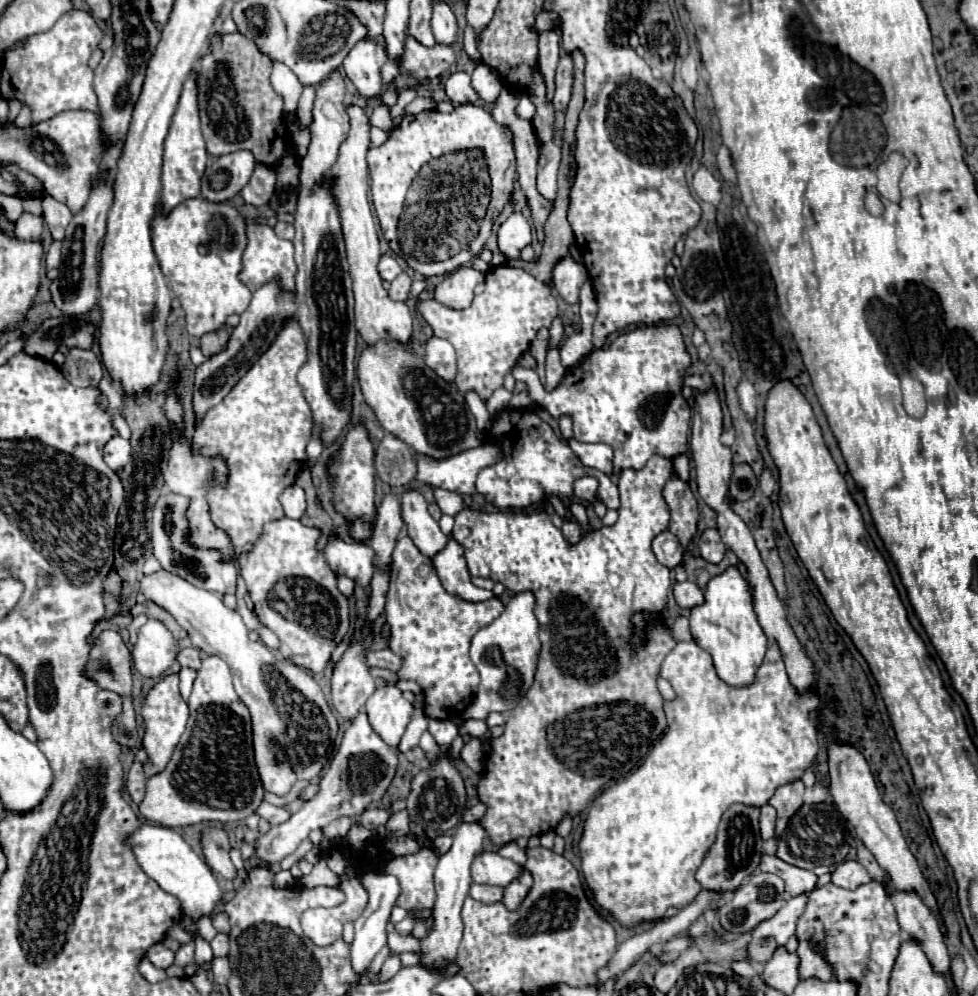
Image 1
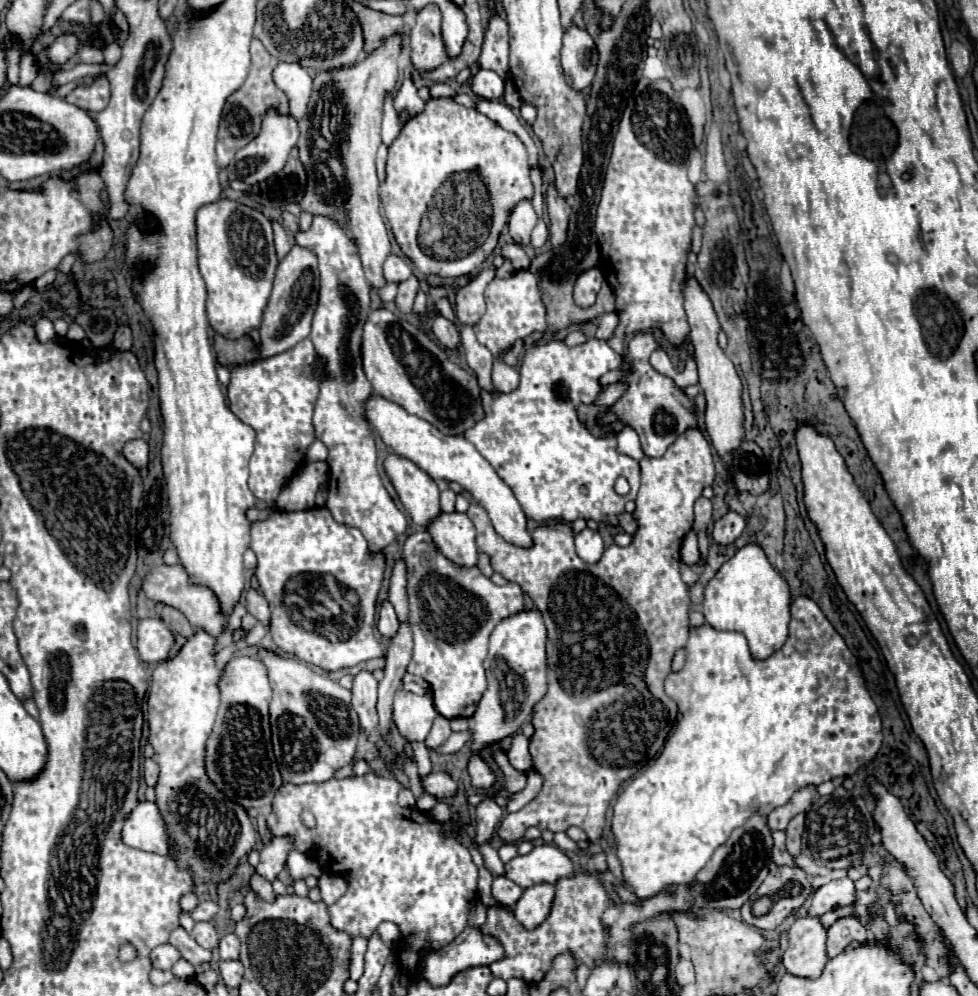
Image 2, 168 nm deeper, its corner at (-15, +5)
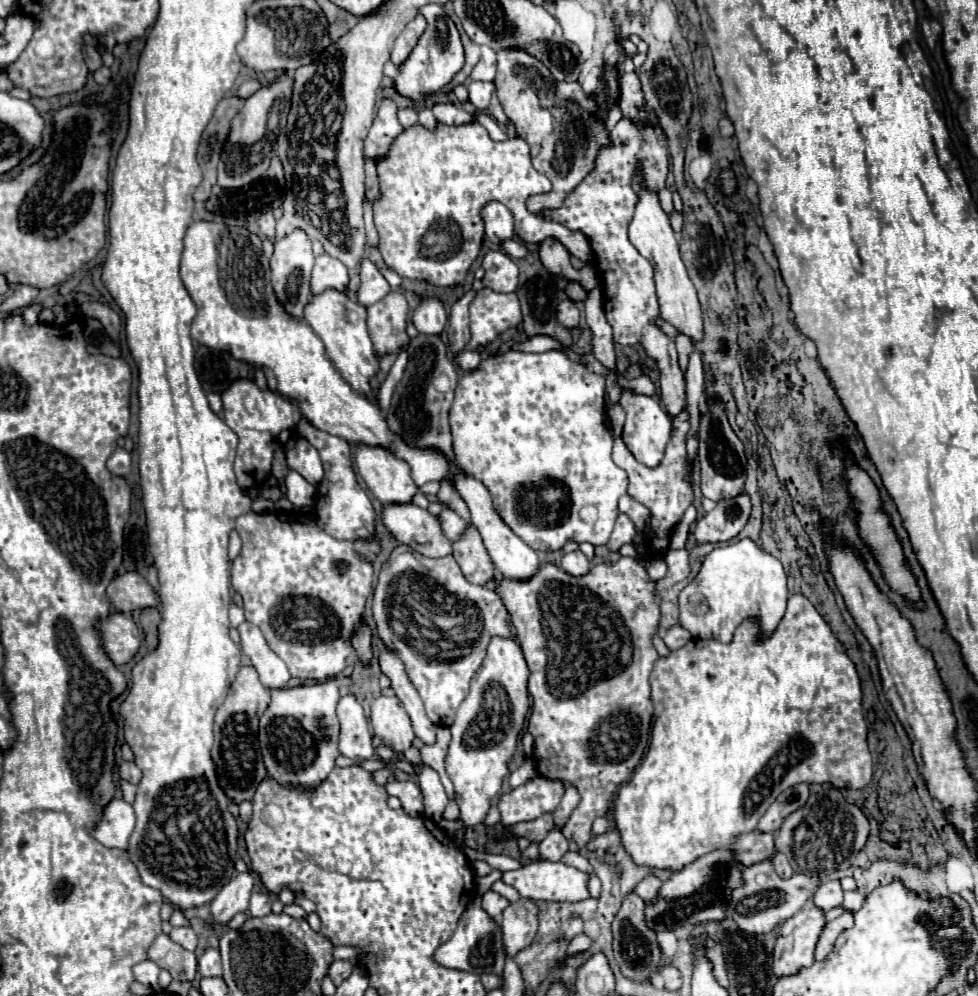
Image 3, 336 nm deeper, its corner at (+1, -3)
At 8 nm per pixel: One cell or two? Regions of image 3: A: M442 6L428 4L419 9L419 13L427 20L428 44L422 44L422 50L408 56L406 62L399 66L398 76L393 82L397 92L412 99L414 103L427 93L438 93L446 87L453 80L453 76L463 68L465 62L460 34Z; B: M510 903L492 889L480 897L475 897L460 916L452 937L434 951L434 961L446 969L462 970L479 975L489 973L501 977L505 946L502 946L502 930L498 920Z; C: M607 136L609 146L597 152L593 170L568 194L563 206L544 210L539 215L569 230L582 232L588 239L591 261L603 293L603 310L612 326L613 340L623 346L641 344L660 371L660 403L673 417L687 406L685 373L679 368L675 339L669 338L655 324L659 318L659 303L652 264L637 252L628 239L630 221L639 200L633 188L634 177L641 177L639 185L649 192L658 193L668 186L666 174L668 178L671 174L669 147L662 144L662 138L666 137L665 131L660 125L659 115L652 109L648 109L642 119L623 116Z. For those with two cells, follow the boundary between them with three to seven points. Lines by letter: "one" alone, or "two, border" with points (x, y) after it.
A: one
B: two, border (480, 897), (481, 907), (497, 920)
C: one

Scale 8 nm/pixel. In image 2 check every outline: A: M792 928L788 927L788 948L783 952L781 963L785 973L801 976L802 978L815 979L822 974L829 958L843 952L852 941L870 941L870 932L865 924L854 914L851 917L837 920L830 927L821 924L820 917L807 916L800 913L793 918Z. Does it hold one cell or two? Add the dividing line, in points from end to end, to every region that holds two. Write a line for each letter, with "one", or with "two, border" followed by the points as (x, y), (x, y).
A: two, border (827, 927), (826, 954), (829, 957)

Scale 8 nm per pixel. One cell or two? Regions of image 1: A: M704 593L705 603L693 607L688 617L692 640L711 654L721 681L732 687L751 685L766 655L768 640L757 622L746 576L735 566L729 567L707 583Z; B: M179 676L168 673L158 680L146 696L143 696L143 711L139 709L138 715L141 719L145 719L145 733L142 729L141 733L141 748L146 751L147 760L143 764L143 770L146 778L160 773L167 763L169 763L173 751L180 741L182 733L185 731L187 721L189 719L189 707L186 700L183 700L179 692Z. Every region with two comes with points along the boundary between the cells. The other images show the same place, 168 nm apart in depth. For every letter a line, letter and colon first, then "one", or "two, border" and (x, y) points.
A: one
B: one

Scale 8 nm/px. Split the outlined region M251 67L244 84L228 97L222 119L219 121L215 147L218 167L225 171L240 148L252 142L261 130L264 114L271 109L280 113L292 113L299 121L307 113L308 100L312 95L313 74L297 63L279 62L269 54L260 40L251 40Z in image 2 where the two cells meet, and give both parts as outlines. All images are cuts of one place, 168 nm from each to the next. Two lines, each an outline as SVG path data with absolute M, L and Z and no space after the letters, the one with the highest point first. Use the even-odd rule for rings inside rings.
M255 37L251 40L250 53L251 67L246 81L228 97L222 119L219 121L215 151L218 167L221 171L227 169L240 148L243 148L258 136L263 116L269 109L274 108L280 113L289 113L288 98L280 88L276 87L273 79L273 70L279 64L279 61L276 60L275 56L269 54L262 42Z
M279 62L273 70L276 87L286 94L289 113L299 121L307 113L308 100L312 95L313 74L297 63Z

